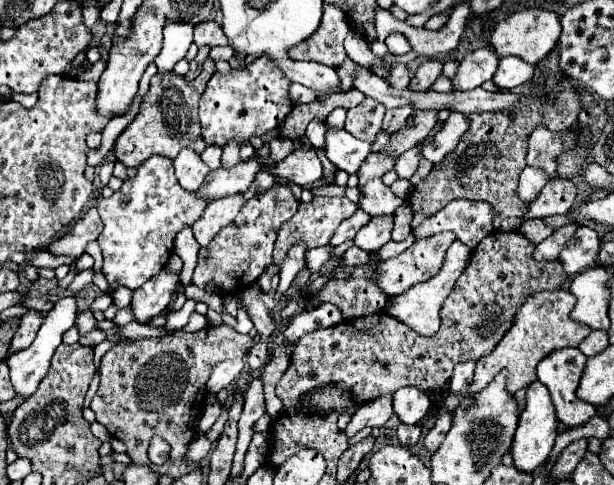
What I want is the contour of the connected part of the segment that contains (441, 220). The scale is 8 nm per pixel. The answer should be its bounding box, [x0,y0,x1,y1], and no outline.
[413,199,495,249]

